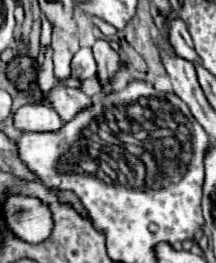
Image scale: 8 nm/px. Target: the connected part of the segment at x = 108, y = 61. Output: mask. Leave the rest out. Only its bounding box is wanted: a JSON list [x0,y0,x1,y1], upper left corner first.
[94,40,120,94]

